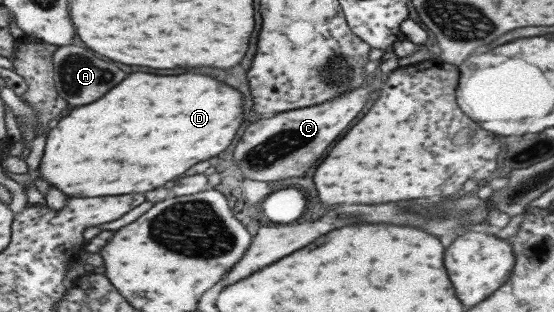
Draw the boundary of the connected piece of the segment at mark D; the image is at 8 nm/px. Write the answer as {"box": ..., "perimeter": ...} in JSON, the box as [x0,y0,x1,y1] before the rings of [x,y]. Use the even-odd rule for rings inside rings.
{"box":[41,74,243,198],"perimeter":[[[131,74],[119,88],[103,96],[103,100],[73,110],[57,124],[47,140],[41,174],[49,184],[75,198],[143,194],[161,188],[193,164],[223,152],[231,144],[243,120],[241,104],[241,94],[235,88],[205,74]]]}

